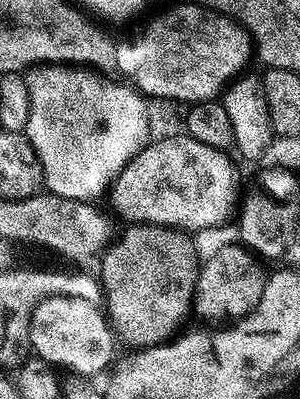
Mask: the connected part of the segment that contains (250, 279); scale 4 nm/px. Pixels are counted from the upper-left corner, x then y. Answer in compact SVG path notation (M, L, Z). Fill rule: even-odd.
M241 244L220 247L207 262L205 259L201 263L192 307L193 313L199 314L202 318L237 320L256 309L268 277L268 270L265 270L261 264L263 265L255 252Z

